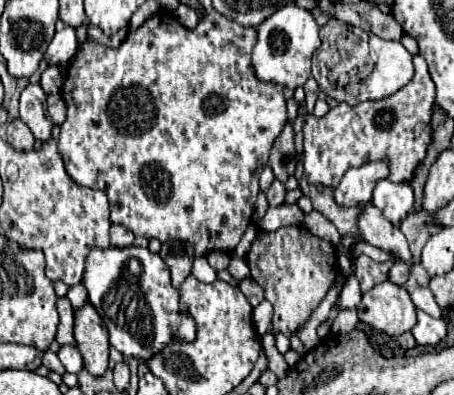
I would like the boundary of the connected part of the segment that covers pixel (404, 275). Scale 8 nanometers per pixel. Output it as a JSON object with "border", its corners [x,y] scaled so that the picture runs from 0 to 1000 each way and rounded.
{"border":[[[870,658],[866,678],[857,689],[857,709],[879,719],[879,724],[888,724],[901,709],[901,694],[905,694],[905,668],[888,663],[888,658]]]}

